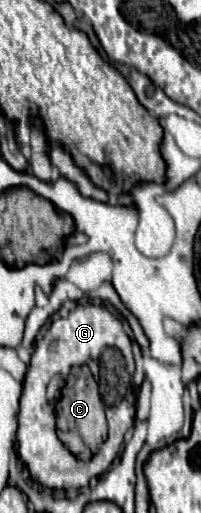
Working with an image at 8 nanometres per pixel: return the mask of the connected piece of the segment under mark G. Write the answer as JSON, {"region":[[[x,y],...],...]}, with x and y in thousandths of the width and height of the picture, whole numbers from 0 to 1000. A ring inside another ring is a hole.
{"region":[[[393,593],[373,596],[343,616],[323,620],[274,620],[244,632],[234,651],[174,671],[174,686],[134,721],[134,733],[114,741],[114,772],[104,772],[104,795],[95,795],[95,838],[85,838],[85,869],[95,869],[95,889],[134,901],[134,916],[154,924],[184,928],[184,940],[244,955],[343,955],[343,951],[413,951],[443,943],[453,928],[502,928],[512,920],[542,916],[552,901],[572,897],[572,889],[592,885],[632,842],[662,834],[672,827],[672,768],[662,768],[662,725],[672,725],[672,702],[662,702],[662,682],[652,682],[652,663],[632,655],[632,647],[612,643],[612,632],[582,616],[562,616],[522,596],[463,596],[463,593]],[[373,710],[433,710],[453,717],[453,725],[473,729],[473,741],[493,745],[502,756],[502,776],[522,784],[522,807],[532,807],[532,823],[542,823],[542,850],[512,862],[512,869],[493,869],[493,877],[443,893],[413,897],[383,885],[353,885],[353,877],[333,877],[333,869],[313,869],[313,862],[294,862],[284,854],[284,838],[274,838],[274,815],[254,807],[254,791],[234,784],[234,745],[274,733],[274,729],[333,729],[353,721],[353,713]]]}

